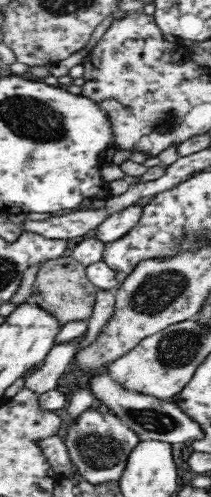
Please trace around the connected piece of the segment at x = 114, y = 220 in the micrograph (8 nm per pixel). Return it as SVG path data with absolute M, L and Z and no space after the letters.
M133 204L119 213L110 215L100 223L96 236L106 243L122 237L127 231L138 225L144 209L143 206Z

